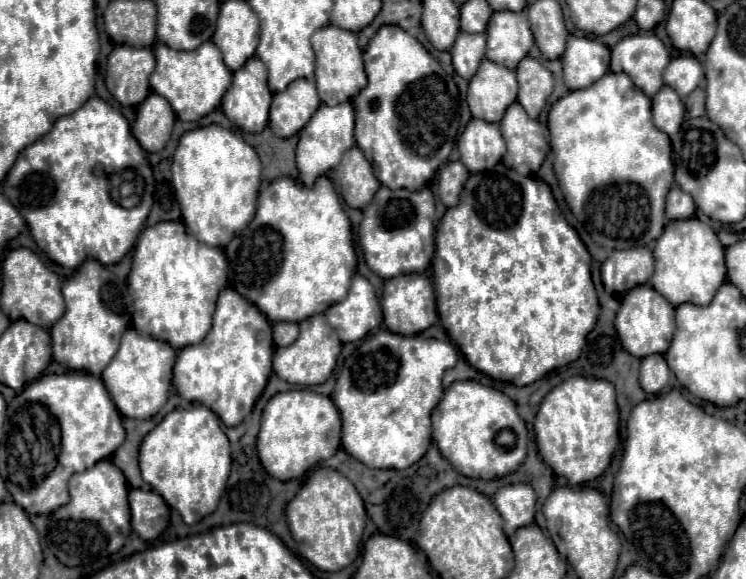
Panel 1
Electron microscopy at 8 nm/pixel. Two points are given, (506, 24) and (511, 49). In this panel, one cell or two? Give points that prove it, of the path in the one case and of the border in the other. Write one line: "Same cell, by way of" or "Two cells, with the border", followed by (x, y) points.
Same cell, by way of (509, 34)

